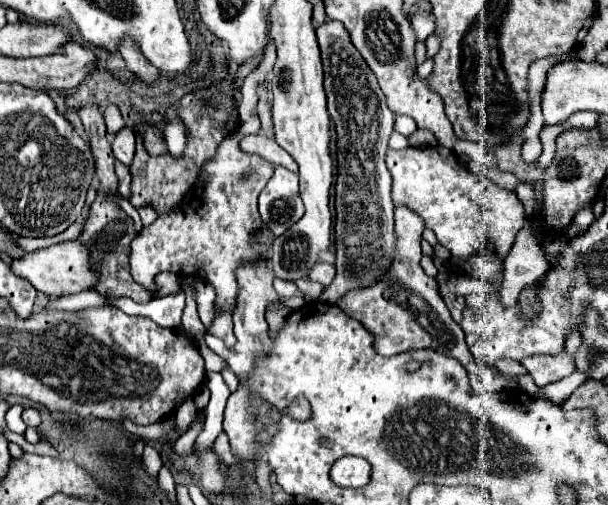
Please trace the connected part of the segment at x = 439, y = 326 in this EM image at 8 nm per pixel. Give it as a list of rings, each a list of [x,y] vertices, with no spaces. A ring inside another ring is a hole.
[[[405,206],[395,208],[395,234],[397,234],[397,246],[393,252],[393,264],[389,264],[389,270],[369,288],[365,290],[351,290],[349,294],[343,294],[337,300],[337,306],[349,314],[351,318],[359,320],[371,334],[375,334],[375,350],[381,356],[395,356],[407,350],[421,350],[431,348],[439,354],[449,354],[451,358],[459,360],[461,366],[469,374],[471,390],[475,394],[489,394],[497,390],[509,390],[515,388],[515,380],[505,380],[493,376],[493,370],[487,366],[481,366],[471,350],[465,344],[465,334],[461,326],[451,318],[435,278],[425,276],[419,260],[421,260],[421,232],[423,232],[423,220],[407,210]],[[423,312],[423,324],[417,320],[417,316]]]

